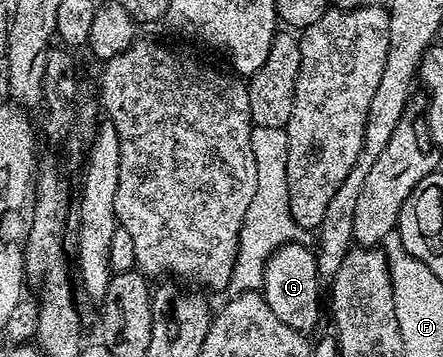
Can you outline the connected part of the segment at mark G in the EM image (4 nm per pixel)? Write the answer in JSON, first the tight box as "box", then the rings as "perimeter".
{"box":[261,241,321,332],"perimeter":[[[302,241],[288,242],[273,251],[264,268],[261,293],[273,308],[277,320],[289,324],[289,328],[311,332],[319,322],[319,285],[321,279],[312,247],[302,246]]]}

